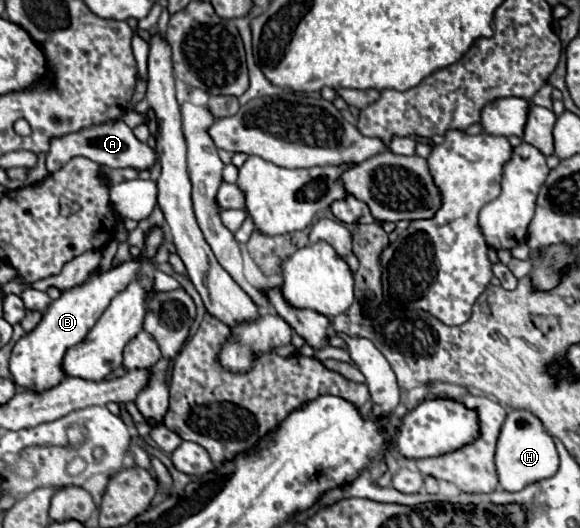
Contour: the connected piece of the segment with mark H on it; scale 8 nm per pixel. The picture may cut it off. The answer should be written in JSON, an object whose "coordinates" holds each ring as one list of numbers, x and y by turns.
{"coordinates":[[514,409,508,413,496,447,496,471,500,479,500,487,504,491,522,491,528,483,536,483,540,479,552,477,558,471,558,453,552,441,552,435,544,429,542,421,536,419,530,411]]}

